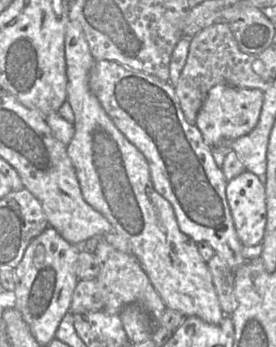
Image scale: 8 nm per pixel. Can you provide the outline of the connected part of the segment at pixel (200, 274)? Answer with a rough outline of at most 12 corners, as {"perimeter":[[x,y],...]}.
{"perimeter":[[66,27],[67,154],[167,309],[219,324],[198,243],[92,93]]}

